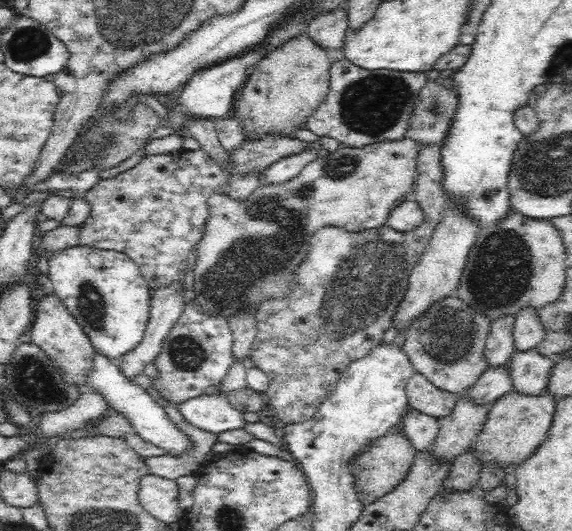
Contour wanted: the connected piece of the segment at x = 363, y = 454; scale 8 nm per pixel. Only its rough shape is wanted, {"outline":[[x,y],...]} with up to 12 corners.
{"outline":[[400,427],[351,462],[364,506],[409,473],[416,452]]}

